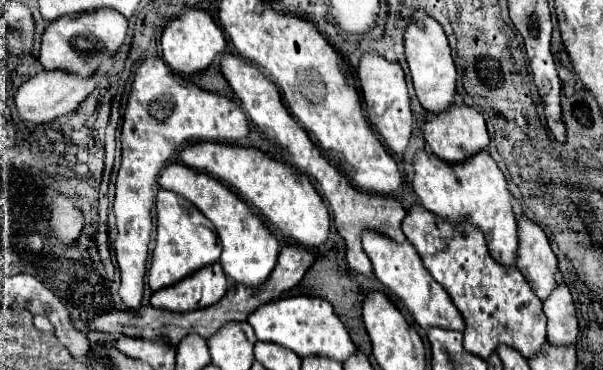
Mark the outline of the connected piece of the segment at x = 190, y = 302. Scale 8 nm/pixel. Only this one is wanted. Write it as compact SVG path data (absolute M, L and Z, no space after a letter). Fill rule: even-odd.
M219 264L197 270L183 278L179 284L157 290L151 296L151 306L171 312L191 312L195 308L207 308L227 292L227 278Z

